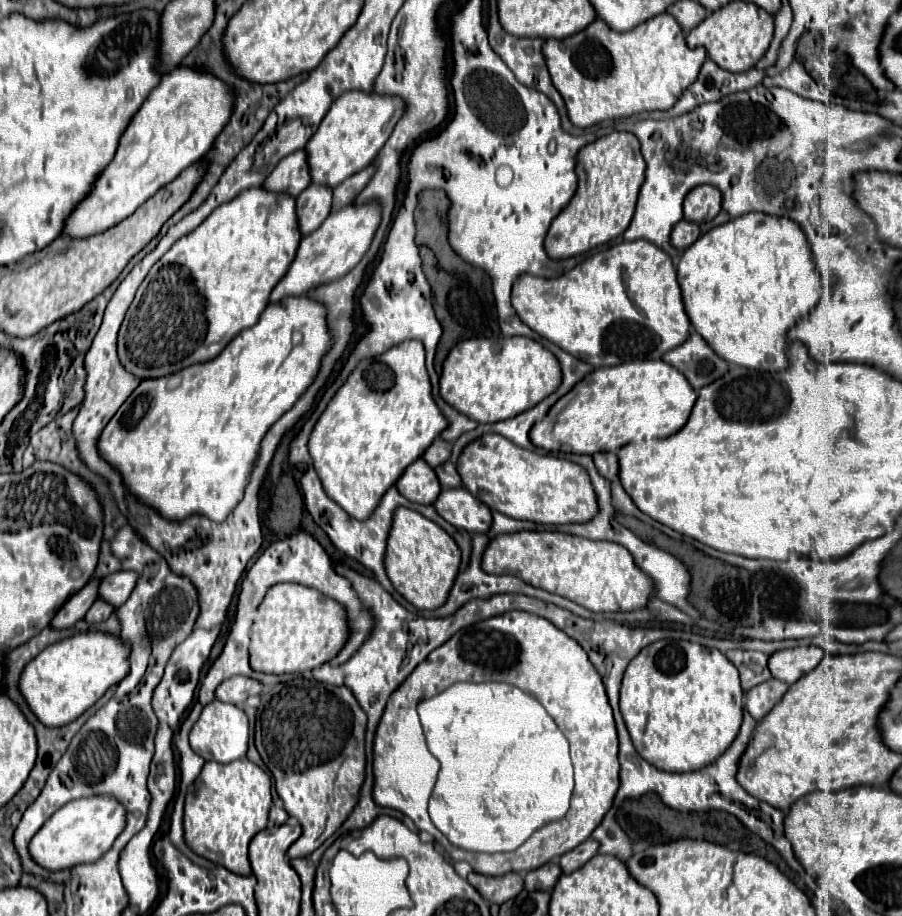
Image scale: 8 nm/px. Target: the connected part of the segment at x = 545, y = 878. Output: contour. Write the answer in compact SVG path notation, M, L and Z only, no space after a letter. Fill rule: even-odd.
M556 860L546 862L544 866L540 866L536 870L530 870L526 874L526 878L524 878L526 880L526 888L528 890L548 890L550 892L554 888L556 880L560 878L560 874L562 874L562 870L560 870Z

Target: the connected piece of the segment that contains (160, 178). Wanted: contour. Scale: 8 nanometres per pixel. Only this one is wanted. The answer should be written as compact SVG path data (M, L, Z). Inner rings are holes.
M184 66L164 74L156 90L148 94L132 122L120 136L112 162L92 182L88 198L72 210L62 234L70 238L88 238L112 228L144 204L156 190L172 182L184 168L198 162L216 136L228 124L232 114L234 94L216 76L202 74Z

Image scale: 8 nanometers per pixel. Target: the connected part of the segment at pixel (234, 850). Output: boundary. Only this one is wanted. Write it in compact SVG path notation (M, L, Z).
M240 758L232 764L206 762L200 776L188 788L184 802L184 840L198 856L220 864L234 874L248 876L248 844L258 830L264 830L270 810L270 774L252 764L248 758Z

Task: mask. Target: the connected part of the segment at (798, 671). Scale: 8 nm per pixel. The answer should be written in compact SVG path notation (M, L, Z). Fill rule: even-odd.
M798 646L788 650L778 650L768 658L768 668L774 678L794 684L800 676L814 670L824 656L824 650L818 646Z

